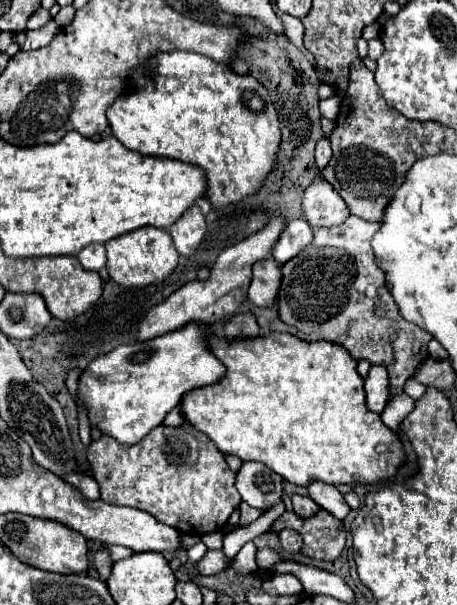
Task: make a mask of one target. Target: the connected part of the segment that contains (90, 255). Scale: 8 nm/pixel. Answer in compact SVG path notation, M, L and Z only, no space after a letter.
M101 243L87 245L85 249L81 249L81 253L77 257L79 257L79 261L81 261L81 265L85 269L99 271L99 269L105 267L105 261L107 261L107 257L105 257L105 245L101 245Z

